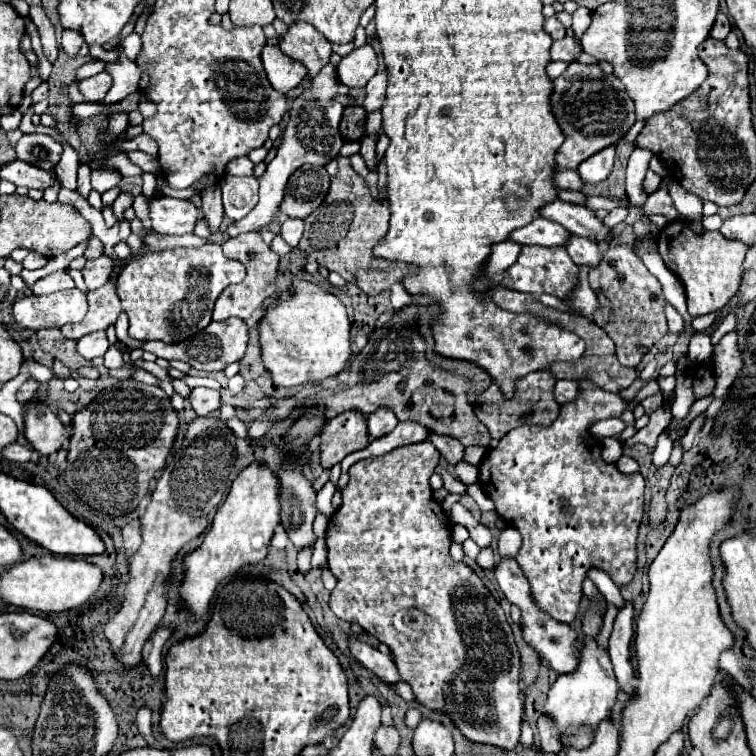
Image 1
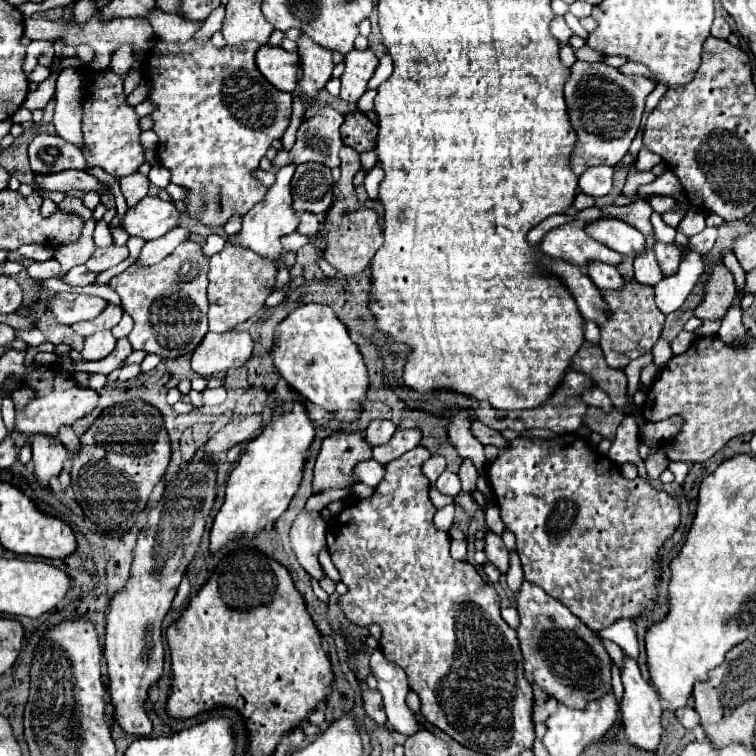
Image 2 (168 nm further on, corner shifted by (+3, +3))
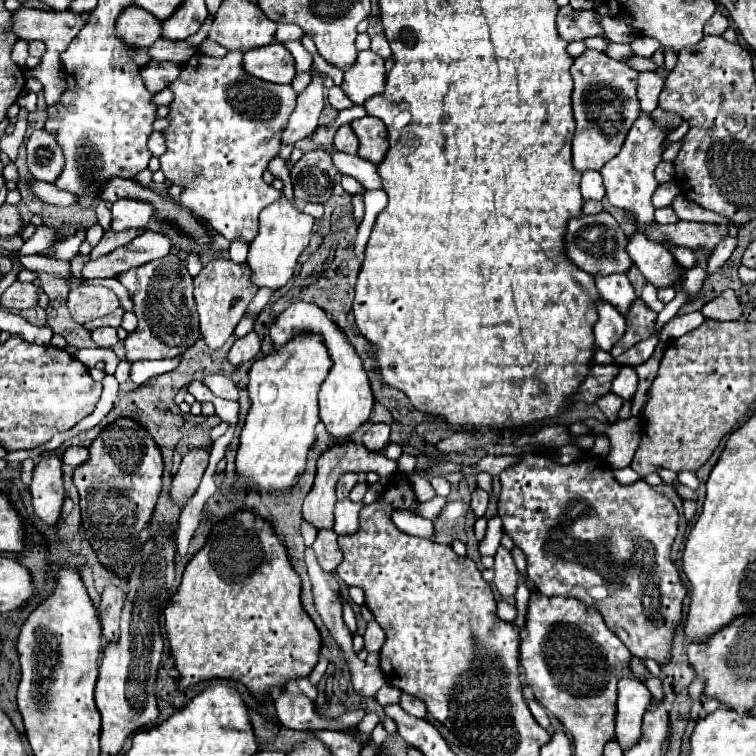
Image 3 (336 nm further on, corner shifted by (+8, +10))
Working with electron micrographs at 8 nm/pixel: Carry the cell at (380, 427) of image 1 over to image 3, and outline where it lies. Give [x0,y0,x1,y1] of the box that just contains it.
[361,423,389,453]

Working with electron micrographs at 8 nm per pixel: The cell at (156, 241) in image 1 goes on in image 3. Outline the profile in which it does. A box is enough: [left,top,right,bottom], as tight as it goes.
[85,311,123,331]

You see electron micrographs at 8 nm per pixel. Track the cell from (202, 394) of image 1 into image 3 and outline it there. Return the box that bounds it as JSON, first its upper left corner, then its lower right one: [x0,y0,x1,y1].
[203,375,239,401]

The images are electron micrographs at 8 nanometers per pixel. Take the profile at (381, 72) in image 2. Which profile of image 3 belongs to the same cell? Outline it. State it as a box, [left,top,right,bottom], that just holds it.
[371,33,391,59]

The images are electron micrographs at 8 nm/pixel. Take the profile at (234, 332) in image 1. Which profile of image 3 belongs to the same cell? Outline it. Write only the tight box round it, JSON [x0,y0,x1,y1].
[227,333,261,367]

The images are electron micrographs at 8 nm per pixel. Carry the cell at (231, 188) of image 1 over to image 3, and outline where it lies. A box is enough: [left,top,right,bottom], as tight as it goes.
[229,241,247,263]

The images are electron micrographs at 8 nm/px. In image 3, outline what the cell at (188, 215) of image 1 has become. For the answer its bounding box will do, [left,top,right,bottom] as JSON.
[111,199,153,231]

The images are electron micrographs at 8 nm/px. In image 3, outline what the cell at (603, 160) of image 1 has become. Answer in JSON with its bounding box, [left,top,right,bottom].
[581,171,605,201]

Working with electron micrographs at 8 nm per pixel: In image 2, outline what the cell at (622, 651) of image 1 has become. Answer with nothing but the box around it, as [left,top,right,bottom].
[620,652,662,750]

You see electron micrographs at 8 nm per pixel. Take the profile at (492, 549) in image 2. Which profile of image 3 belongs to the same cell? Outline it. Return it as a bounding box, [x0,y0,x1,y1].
[495,547,519,597]

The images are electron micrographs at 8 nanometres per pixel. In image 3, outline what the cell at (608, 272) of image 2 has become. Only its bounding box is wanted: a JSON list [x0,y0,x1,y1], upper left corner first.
[595,273,637,317]

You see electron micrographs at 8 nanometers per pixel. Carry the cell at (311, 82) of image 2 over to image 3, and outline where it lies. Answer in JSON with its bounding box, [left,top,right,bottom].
[281,75,323,145]

